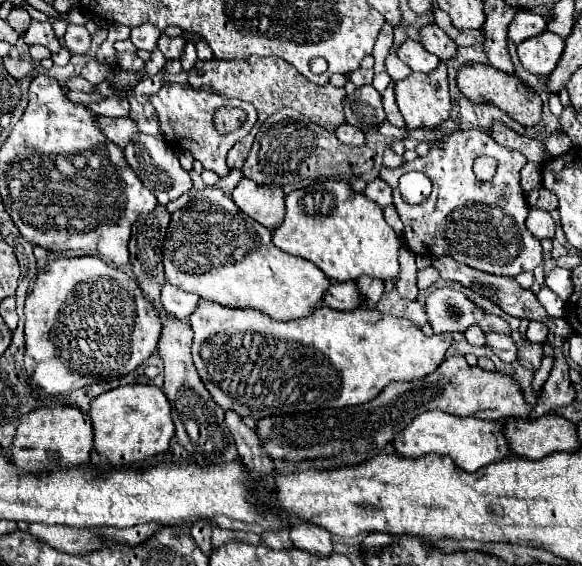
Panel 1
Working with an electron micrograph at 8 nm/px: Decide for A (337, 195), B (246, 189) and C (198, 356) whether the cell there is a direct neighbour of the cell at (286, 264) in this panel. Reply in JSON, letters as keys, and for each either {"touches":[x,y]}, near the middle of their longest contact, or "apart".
{"A":{"touches":[299,257]},"B":{"touches":[248,215]},"C":{"touches":[260,311]}}

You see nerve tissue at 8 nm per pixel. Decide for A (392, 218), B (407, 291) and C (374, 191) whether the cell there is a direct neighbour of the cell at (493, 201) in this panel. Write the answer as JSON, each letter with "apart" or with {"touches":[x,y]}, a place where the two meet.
{"A":{"touches":[402,223]},"B":{"touches":[409,249]},"C":{"touches":[390,186]}}

